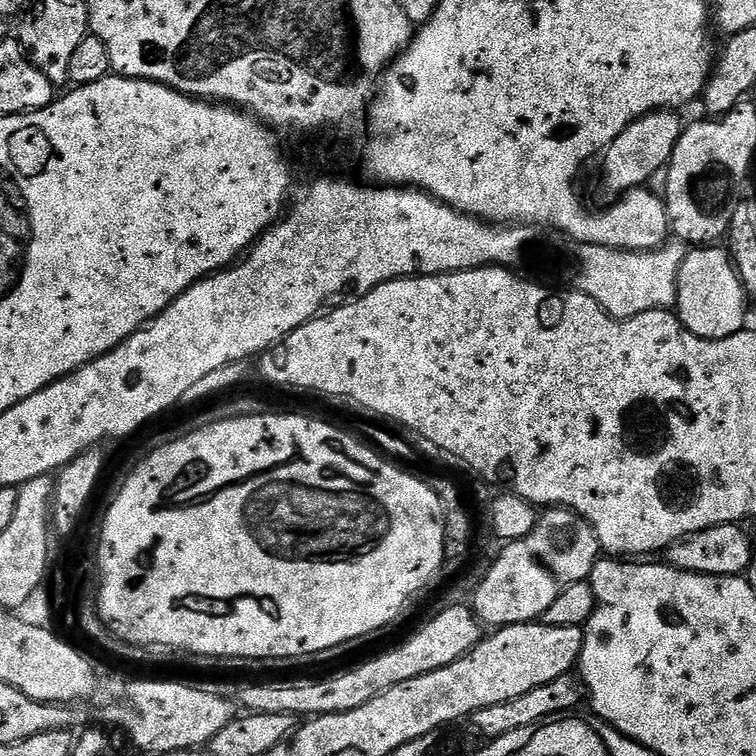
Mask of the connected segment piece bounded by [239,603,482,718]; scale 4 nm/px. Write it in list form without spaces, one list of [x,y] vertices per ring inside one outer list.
[[[467,603],[464,604],[452,604],[449,608],[442,609],[433,620],[426,621],[409,640],[402,641],[397,648],[392,648],[373,660],[364,660],[345,672],[336,672],[321,680],[276,678],[271,682],[252,682],[249,683],[252,684],[249,688],[241,690],[239,703],[244,703],[249,713],[291,714],[297,718],[315,718],[354,710],[370,702],[370,698],[390,690],[390,686],[398,686],[398,682],[410,682],[410,678],[442,670],[478,647],[482,639],[482,621]]]

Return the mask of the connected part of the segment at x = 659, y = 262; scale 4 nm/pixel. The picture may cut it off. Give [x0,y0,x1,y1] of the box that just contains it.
[580,242,686,320]

